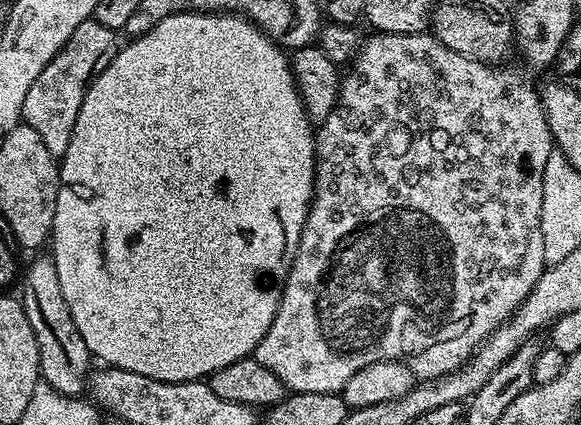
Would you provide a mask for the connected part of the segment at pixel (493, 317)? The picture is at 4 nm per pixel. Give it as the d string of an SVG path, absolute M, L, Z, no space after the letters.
M427 31L415 32L414 34L390 34L389 32L381 32L379 34L372 34L369 40L367 37L361 43L354 59L351 61L350 67L347 69L349 72L345 71L343 73L336 109L327 118L319 121L318 127L315 129L316 185L312 191L312 204L308 208L308 217L304 223L302 238L298 242L296 257L290 266L287 276L282 281L282 291L278 296L274 322L270 322L270 330L266 330L262 342L258 342L254 353L254 357L262 366L266 366L267 370L278 376L283 382L285 389L291 390L293 393L339 393L346 386L346 382L350 382L350 378L354 378L354 374L358 374L358 370L363 370L366 366L370 366L374 362L386 362L387 360L403 360L408 362L411 361L411 356L420 356L423 352L430 351L431 348L436 348L436 356L444 364L415 365L415 375L420 380L434 380L437 376L445 376L446 374L450 374L452 369L461 368L465 360L469 359L472 353L479 348L480 343L495 328L499 328L501 324L505 324L514 314L514 310L518 310L518 306L526 298L526 294L530 294L530 290L534 290L534 282L538 282L538 278L543 274L546 267L544 263L542 230L540 229L540 223L542 222L542 178L546 174L546 158L550 158L550 154L554 151L554 145L548 119L544 113L544 107L540 105L539 91L535 87L532 89L514 69L508 67L474 62L474 58L462 58L462 54L454 54L454 50L450 50L450 46L442 46L440 39L429 34Z

